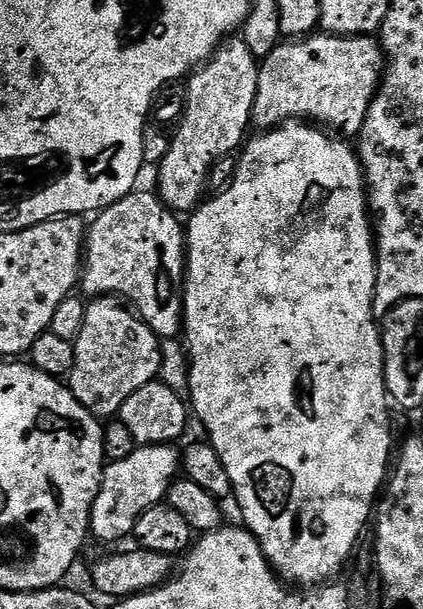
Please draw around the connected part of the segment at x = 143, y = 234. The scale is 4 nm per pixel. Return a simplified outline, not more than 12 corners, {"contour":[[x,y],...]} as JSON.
{"contour":[[140,190],[88,223],[79,286],[183,330],[182,219]]}

